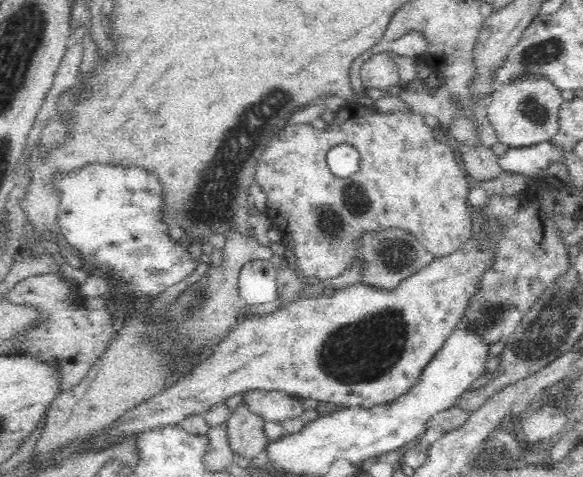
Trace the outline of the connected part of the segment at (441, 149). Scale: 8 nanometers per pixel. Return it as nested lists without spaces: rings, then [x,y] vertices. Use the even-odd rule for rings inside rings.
[[[347,103],[344,107],[341,107],[334,117],[333,121],[328,124],[286,124],[285,129],[279,133],[279,137],[273,139],[273,143],[267,147],[267,151],[259,157],[258,165],[256,166],[256,173],[253,183],[259,185],[259,187],[266,193],[268,199],[266,215],[272,223],[273,229],[278,229],[282,232],[282,238],[280,240],[283,245],[292,245],[292,252],[295,254],[296,263],[303,273],[308,276],[319,278],[321,281],[328,281],[333,277],[339,277],[347,267],[350,267],[356,259],[356,253],[358,250],[359,241],[357,237],[363,232],[378,232],[388,227],[397,227],[413,234],[425,246],[425,249],[434,255],[435,258],[445,257],[459,251],[463,245],[471,238],[472,227],[472,213],[473,208],[468,202],[467,196],[470,191],[469,181],[467,181],[467,174],[461,170],[455,155],[451,151],[451,147],[447,146],[443,142],[442,131],[435,129],[425,124],[423,116],[421,114],[413,113],[411,110],[396,111],[390,114],[383,114],[379,112],[375,107],[363,107],[357,103]],[[349,144],[353,146],[358,152],[360,157],[359,170],[353,175],[353,177],[347,177],[347,179],[341,179],[341,177],[335,177],[329,165],[327,164],[326,155],[328,151],[336,145]]]

